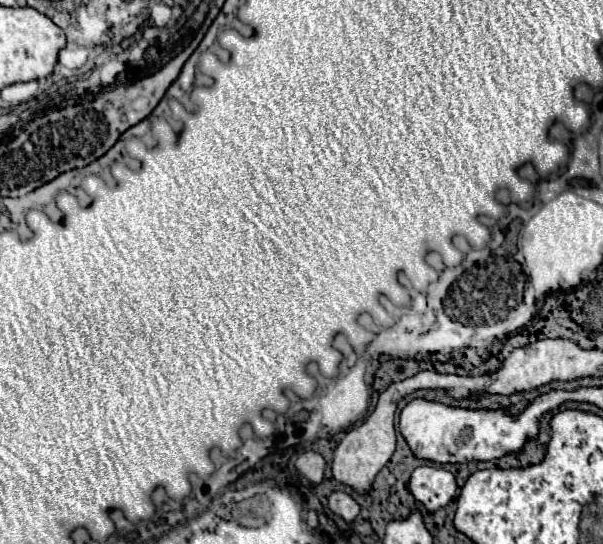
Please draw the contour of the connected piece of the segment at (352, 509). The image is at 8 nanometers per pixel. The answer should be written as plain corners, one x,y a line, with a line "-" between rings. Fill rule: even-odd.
336,491
336,493
330,495
328,507
330,507
330,511
332,511
334,515
342,517
342,519
348,521
348,523
354,521
354,519
358,517
358,513
360,513
358,503
356,503
350,495
346,495
346,493
342,493
342,491

